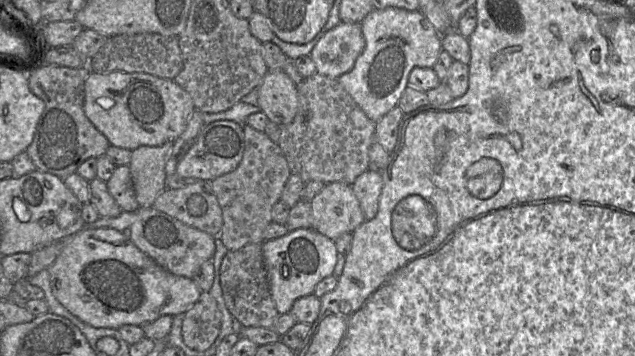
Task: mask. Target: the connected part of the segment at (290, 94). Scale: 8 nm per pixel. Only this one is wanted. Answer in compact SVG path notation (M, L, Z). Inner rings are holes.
M268 70L258 87L258 106L271 122L288 124L298 108L297 85L283 70Z

